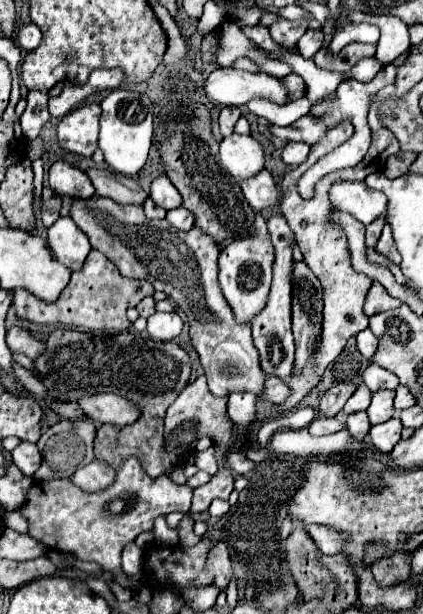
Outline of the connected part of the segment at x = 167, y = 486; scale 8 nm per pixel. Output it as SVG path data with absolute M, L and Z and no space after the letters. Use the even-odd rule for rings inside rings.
M127 457L115 471L115 483L111 483L111 487L107 487L103 491L87 493L87 491L75 487L71 483L71 479L35 481L29 487L27 495L25 495L25 503L21 507L17 507L17 511L27 519L27 523L29 523L29 531L27 533L33 539L41 541L49 549L57 549L61 553L75 555L81 561L95 561L103 569L111 571L111 569L121 567L121 551L123 551L125 543L135 541L135 537L141 535L143 531L153 531L153 519L159 517L159 515L169 515L173 511L187 513L189 507L191 507L191 497L193 497L193 489L191 487L177 485L167 475L151 479L141 469L139 459Z

